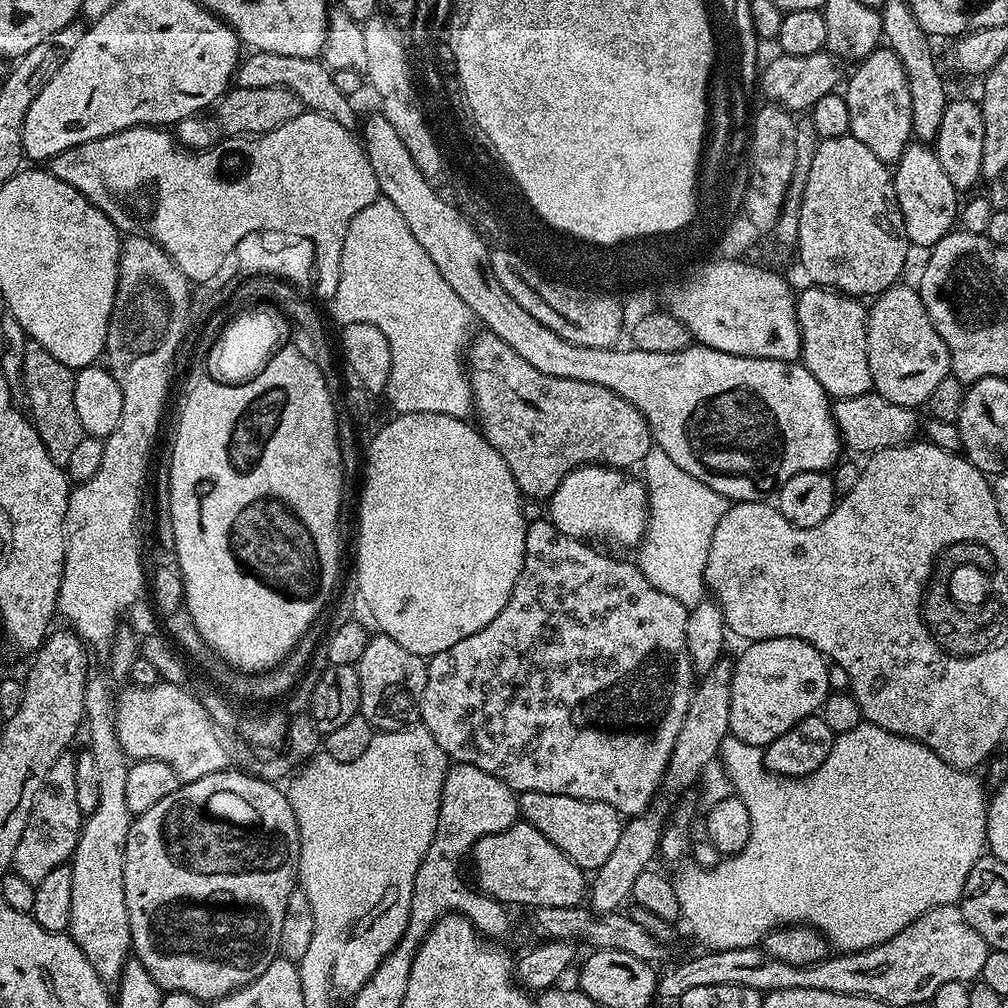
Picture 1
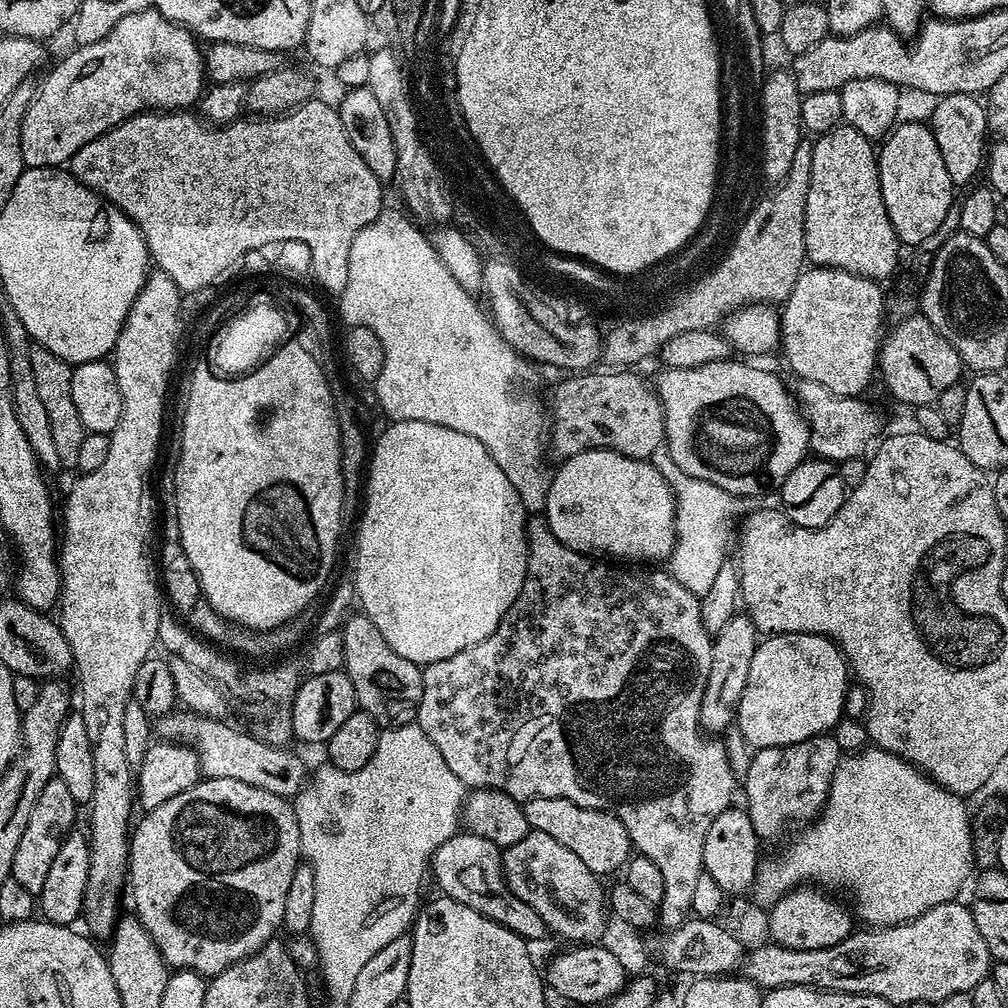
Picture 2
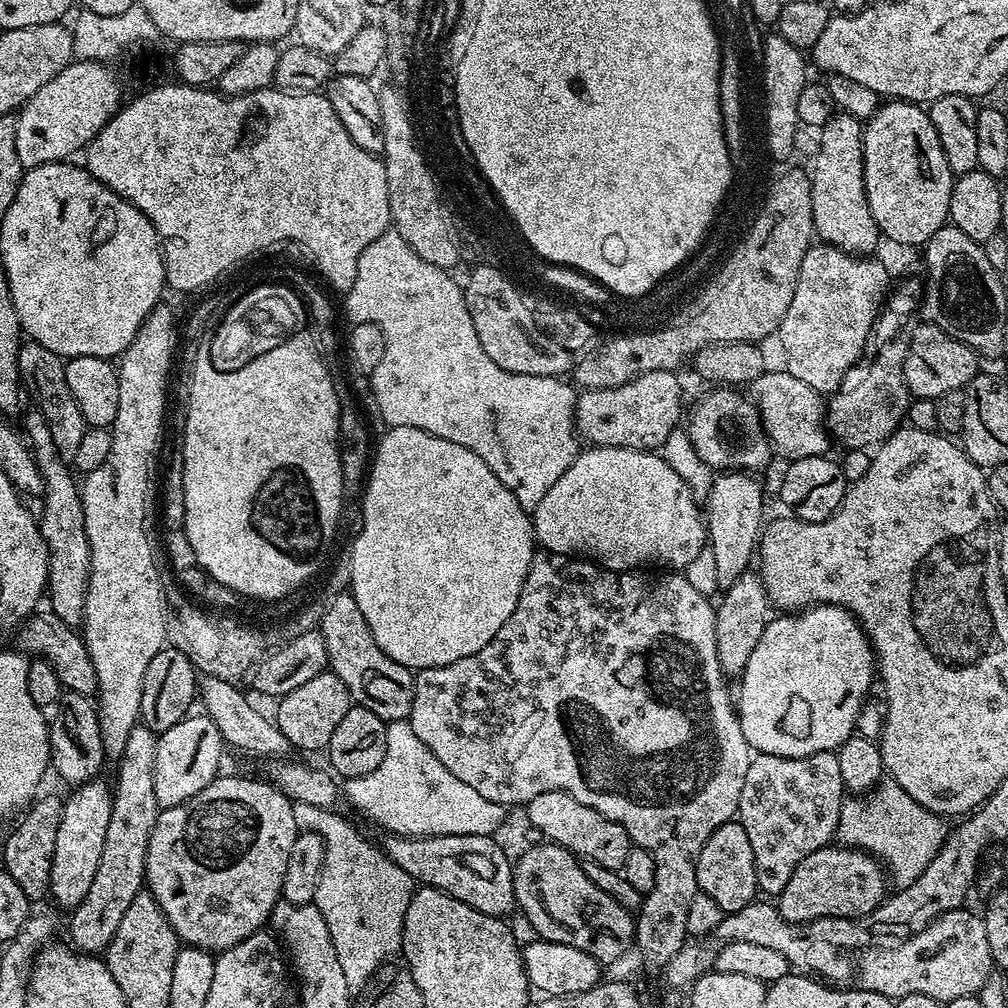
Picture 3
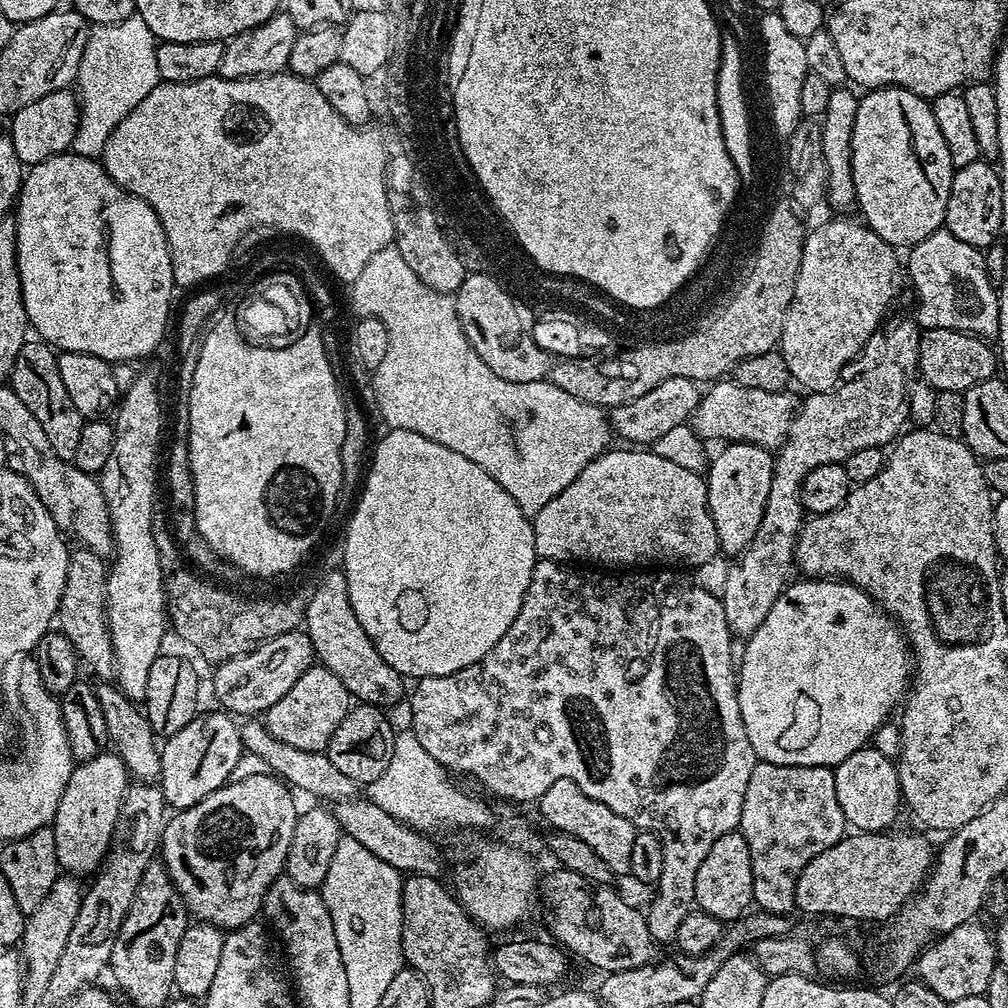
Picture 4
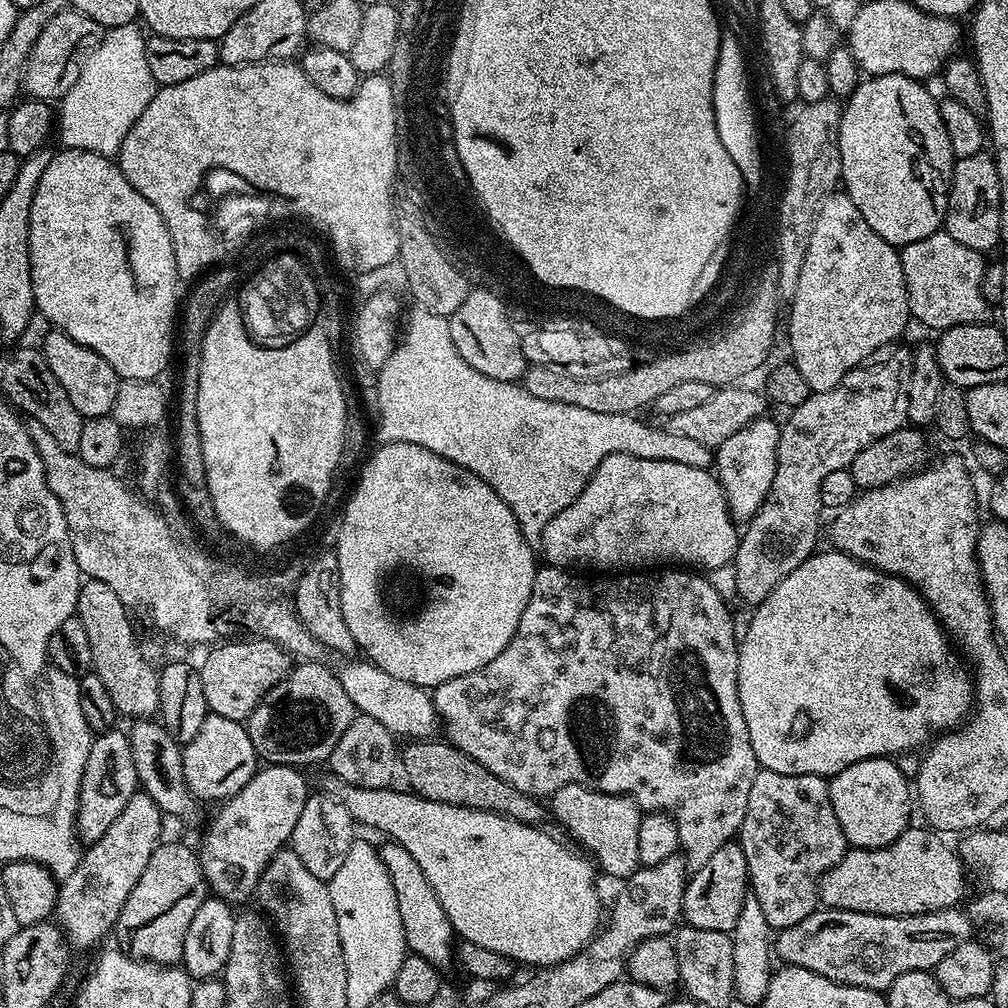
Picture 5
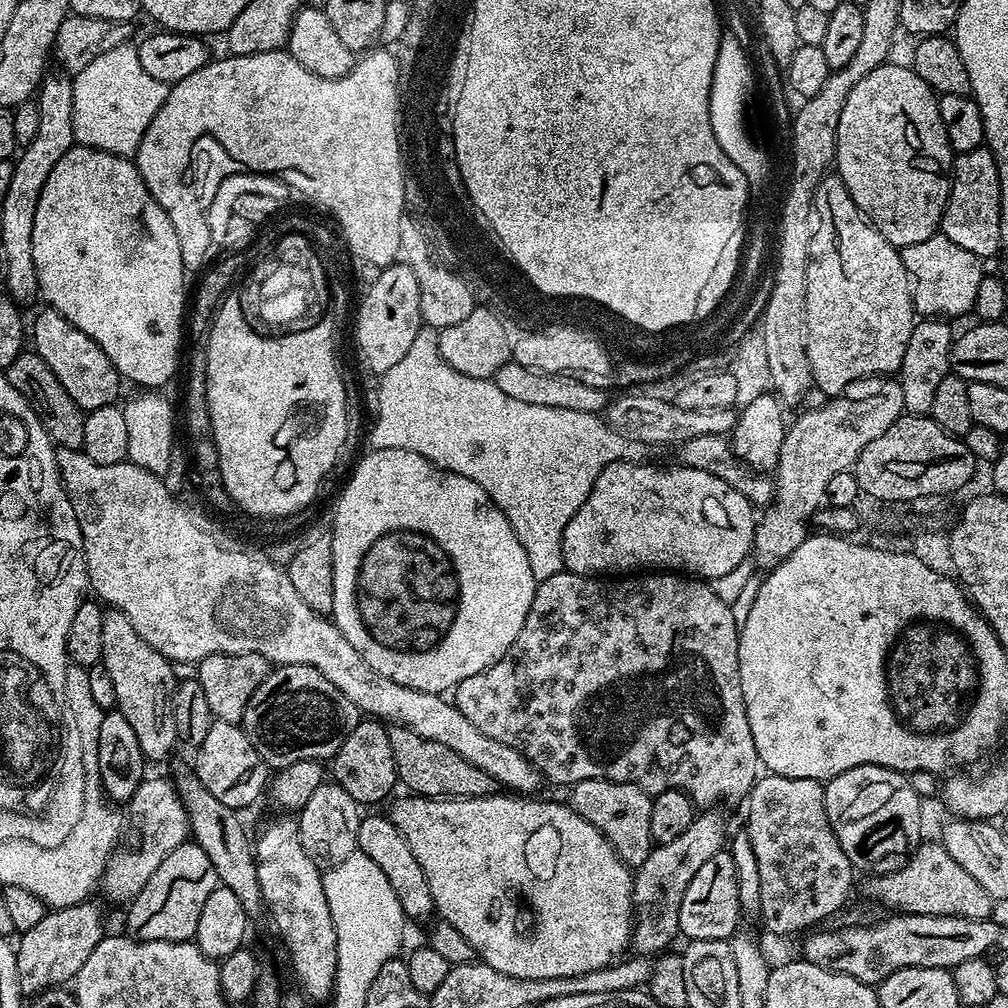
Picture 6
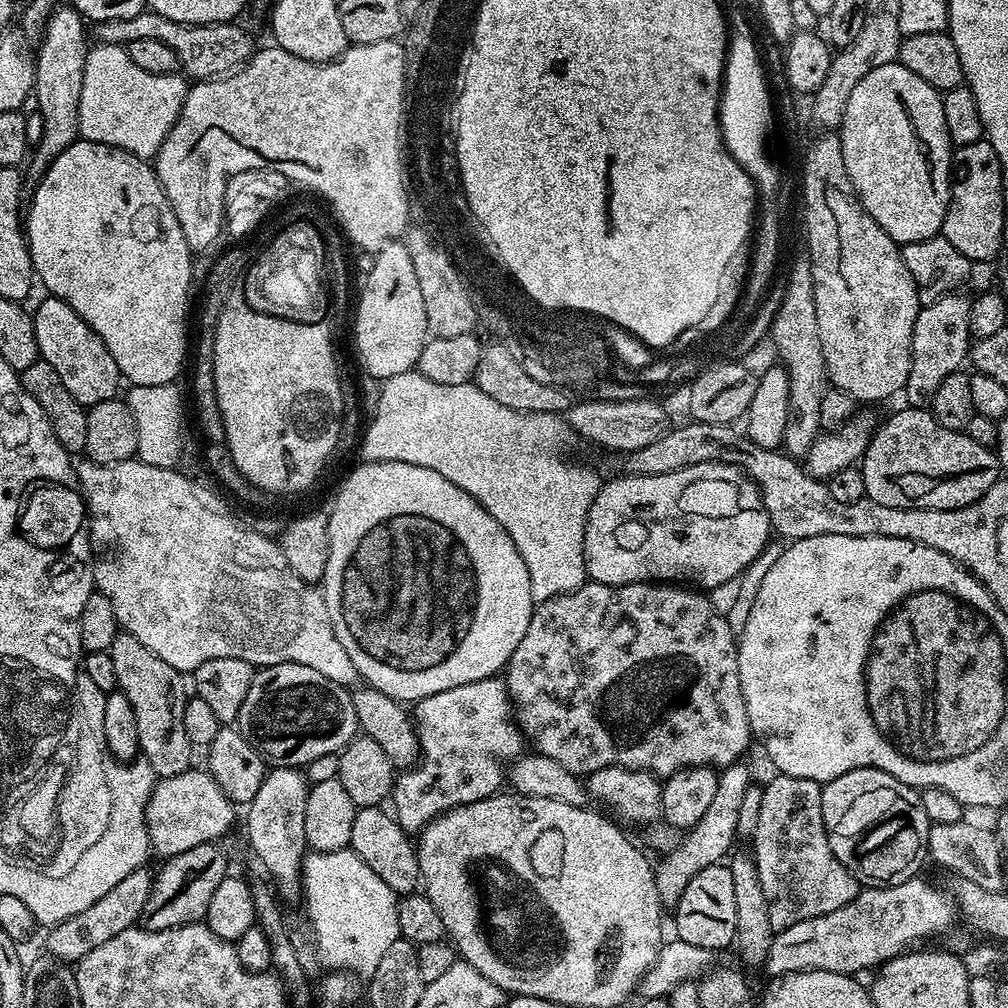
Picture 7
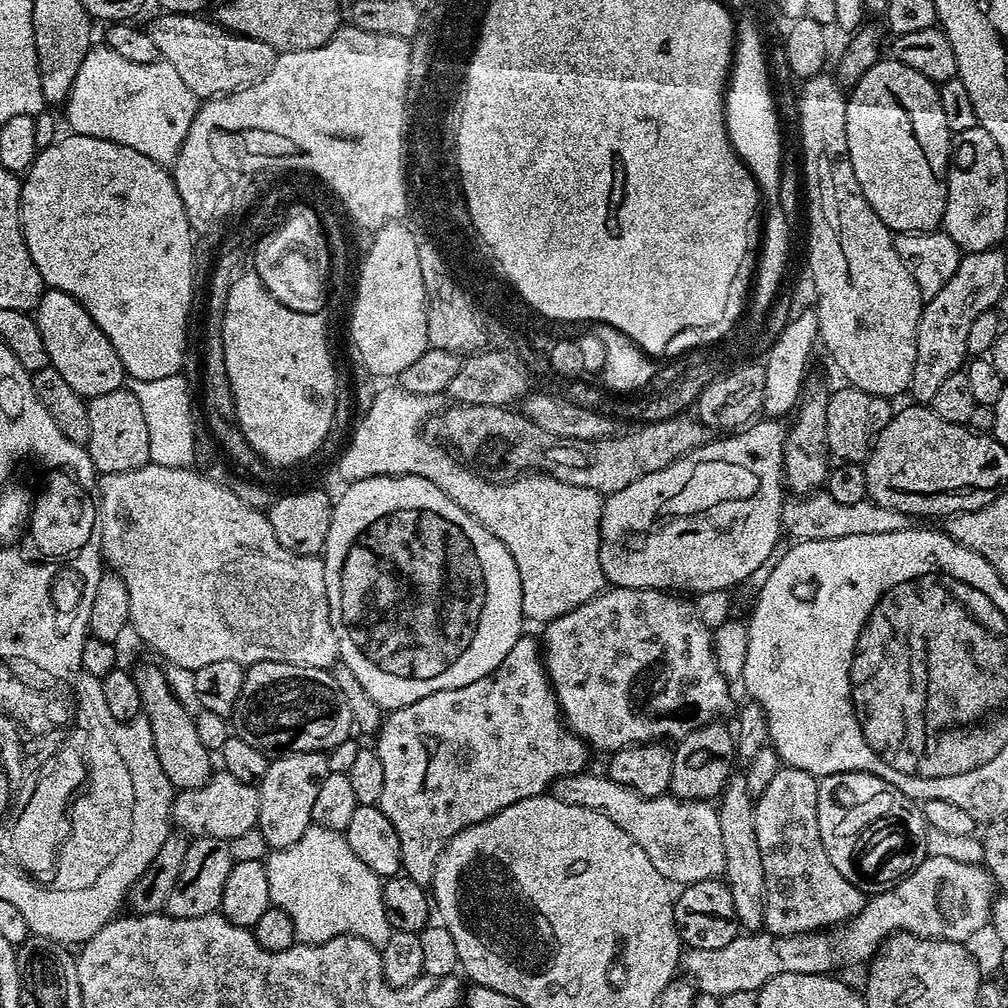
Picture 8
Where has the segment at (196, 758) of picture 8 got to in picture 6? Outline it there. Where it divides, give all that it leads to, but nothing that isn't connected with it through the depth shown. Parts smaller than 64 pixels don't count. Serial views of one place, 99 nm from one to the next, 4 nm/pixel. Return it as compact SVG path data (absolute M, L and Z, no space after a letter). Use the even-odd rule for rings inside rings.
M115 610L105 611L102 618L102 658L110 682L114 682L116 708L130 722L145 761L164 760L178 744L174 722L174 694L178 683L173 661L155 652L130 626L130 618Z

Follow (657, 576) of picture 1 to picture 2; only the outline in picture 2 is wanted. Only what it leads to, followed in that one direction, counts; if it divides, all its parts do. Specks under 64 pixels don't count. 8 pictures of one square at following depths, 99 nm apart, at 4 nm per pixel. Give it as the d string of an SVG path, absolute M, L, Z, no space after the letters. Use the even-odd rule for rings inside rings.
M661 450L650 457L650 462L666 478L676 500L676 545L672 548L672 555L666 561L667 571L686 590L690 590L698 597L710 590L718 570L726 562L724 556L728 552L728 523L737 516L743 517L753 511L754 504L751 499L735 496L722 486L714 486L714 482L706 482L702 478L694 478L694 474L686 474L681 470L678 462L670 458L667 451Z

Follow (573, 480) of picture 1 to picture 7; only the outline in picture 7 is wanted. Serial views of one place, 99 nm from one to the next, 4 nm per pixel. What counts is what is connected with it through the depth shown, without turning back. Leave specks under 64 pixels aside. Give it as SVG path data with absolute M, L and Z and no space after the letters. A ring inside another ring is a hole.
M699 464L653 476L619 475L601 483L588 511L584 565L589 581L597 584L679 582L711 590L744 574L768 544L770 525L760 490L733 464Z

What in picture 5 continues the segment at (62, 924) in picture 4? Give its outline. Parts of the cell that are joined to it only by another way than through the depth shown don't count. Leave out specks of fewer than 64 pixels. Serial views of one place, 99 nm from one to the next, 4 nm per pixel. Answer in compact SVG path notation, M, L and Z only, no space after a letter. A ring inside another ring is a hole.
M137 790L130 802L126 802L122 814L114 818L110 830L83 849L74 874L63 877L54 920L73 949L90 948L115 929L122 906L126 906L126 898L130 898L130 890L134 890L134 882L142 878L150 854L154 854L157 844L161 843L160 819L162 813L154 798Z

